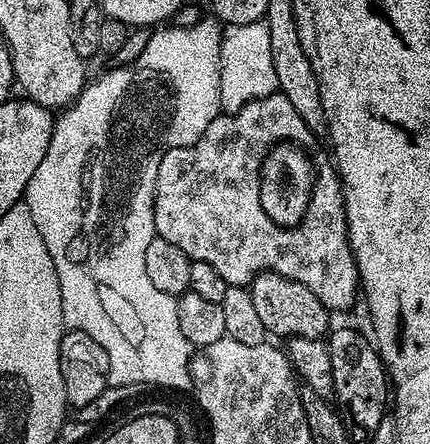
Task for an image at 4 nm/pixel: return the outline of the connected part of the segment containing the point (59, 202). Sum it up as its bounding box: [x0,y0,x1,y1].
[24,20,223,389]

